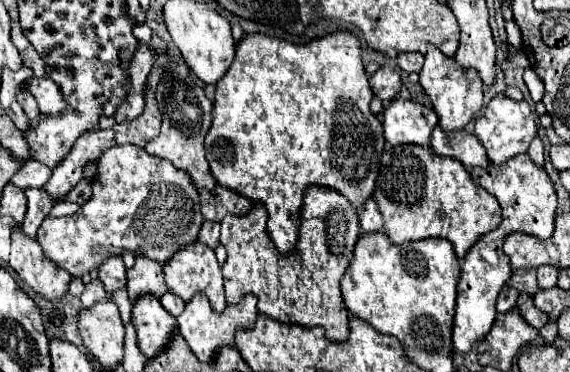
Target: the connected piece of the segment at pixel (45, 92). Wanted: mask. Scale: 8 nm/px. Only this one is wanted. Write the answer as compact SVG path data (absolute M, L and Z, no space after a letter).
M32 77L32 79L28 81L28 85L26 85L24 91L28 91L28 93L36 99L36 103L38 103L42 115L46 115L46 113L56 115L56 113L60 113L60 111L66 107L64 97L62 97L58 85L56 85L52 79L48 79L48 77L46 77L46 79L36 79L36 77Z

